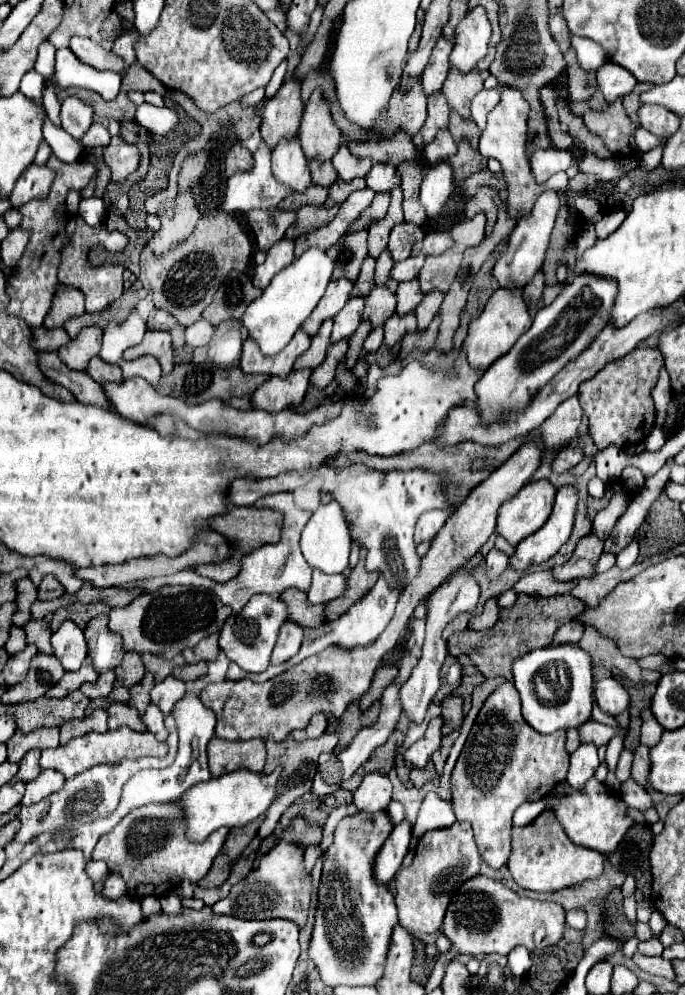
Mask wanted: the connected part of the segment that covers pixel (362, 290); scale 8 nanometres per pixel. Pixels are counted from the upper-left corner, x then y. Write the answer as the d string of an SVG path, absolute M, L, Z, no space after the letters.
M367 256L365 262L363 262L363 266L361 266L361 274L359 274L359 278L357 278L357 282L355 282L353 290L351 290L351 296L365 298L367 292L371 292L371 288L375 286L375 282L373 282L373 270L375 270L375 260L371 256Z

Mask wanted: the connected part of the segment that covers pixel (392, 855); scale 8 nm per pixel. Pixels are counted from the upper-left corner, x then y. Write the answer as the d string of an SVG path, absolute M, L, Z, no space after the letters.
M403 820L393 828L391 836L383 844L383 848L379 850L379 856L375 860L375 874L379 874L379 880L383 880L383 882L393 880L393 876L397 874L397 870L409 850L411 836L413 836L413 824L409 820Z

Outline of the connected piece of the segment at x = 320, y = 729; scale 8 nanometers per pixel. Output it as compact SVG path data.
M319 714L319 716L313 716L313 718L311 718L311 722L309 722L307 728L303 728L303 730L295 730L291 736L293 736L295 740L303 742L303 740L319 738L321 734L325 734L325 728L327 728L327 718L325 718L323 714Z

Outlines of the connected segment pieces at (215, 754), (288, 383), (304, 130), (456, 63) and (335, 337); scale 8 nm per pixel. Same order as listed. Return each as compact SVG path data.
M211 738L207 746L209 770L211 774L223 776L233 770L261 772L265 764L265 740L241 740L229 742L221 738Z
M311 370L291 372L287 378L271 378L251 394L253 410L281 412L285 408L299 406L309 388L309 376Z
M315 92L315 96L311 96L311 104L305 106L297 140L301 142L305 158L319 162L331 160L341 146L339 128L335 128L327 104L319 100L319 92Z
M483 8L467 12L463 22L455 30L455 46L451 52L451 68L461 74L471 72L489 52L491 24Z
M351 298L343 310L333 318L333 332L331 332L331 344L337 344L339 340L347 340L357 326L361 324L361 312L363 312L363 300L361 298Z

